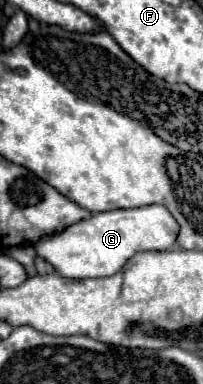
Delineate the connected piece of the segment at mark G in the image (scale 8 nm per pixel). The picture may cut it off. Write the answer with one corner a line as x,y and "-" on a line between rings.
148,205
138,209
114,209
92,213
88,219
68,225
60,233
48,233
32,243
36,253
46,259
62,277
86,279
114,275
138,251
164,251
174,247
178,223
164,205

